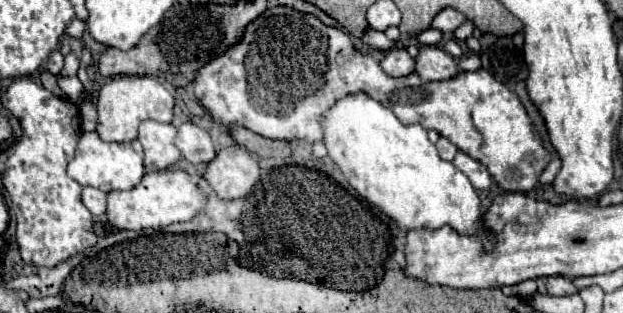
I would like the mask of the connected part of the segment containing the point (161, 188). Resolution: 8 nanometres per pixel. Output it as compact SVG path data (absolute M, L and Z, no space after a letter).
M161 170L145 174L131 190L113 190L107 194L107 222L119 230L161 228L173 222L191 220L203 208L205 196L183 170Z

